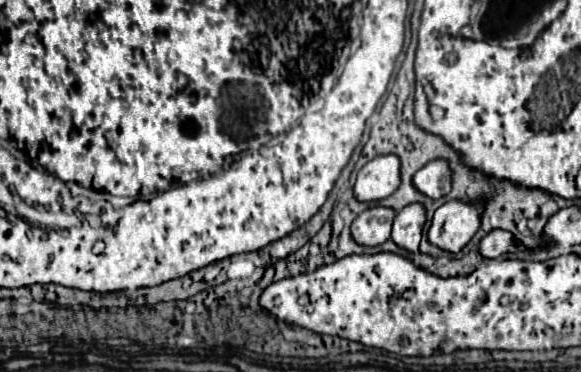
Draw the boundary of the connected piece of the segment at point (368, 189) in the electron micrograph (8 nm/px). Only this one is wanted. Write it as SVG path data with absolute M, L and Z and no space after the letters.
M382 154L370 160L356 178L354 194L360 202L382 200L400 186L400 160L396 154Z

